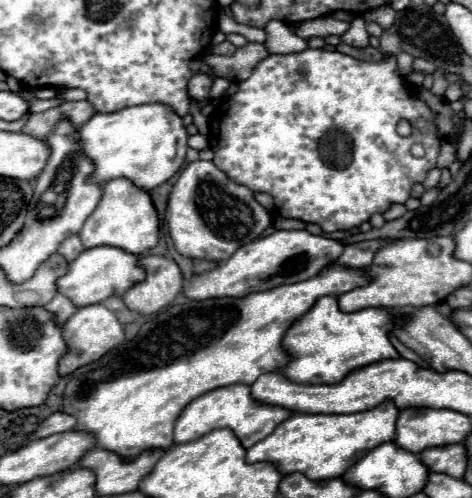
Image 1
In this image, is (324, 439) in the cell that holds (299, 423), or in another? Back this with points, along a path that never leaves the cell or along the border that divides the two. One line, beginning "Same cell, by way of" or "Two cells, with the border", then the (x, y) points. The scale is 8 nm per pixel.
Same cell, by way of (314, 430)

